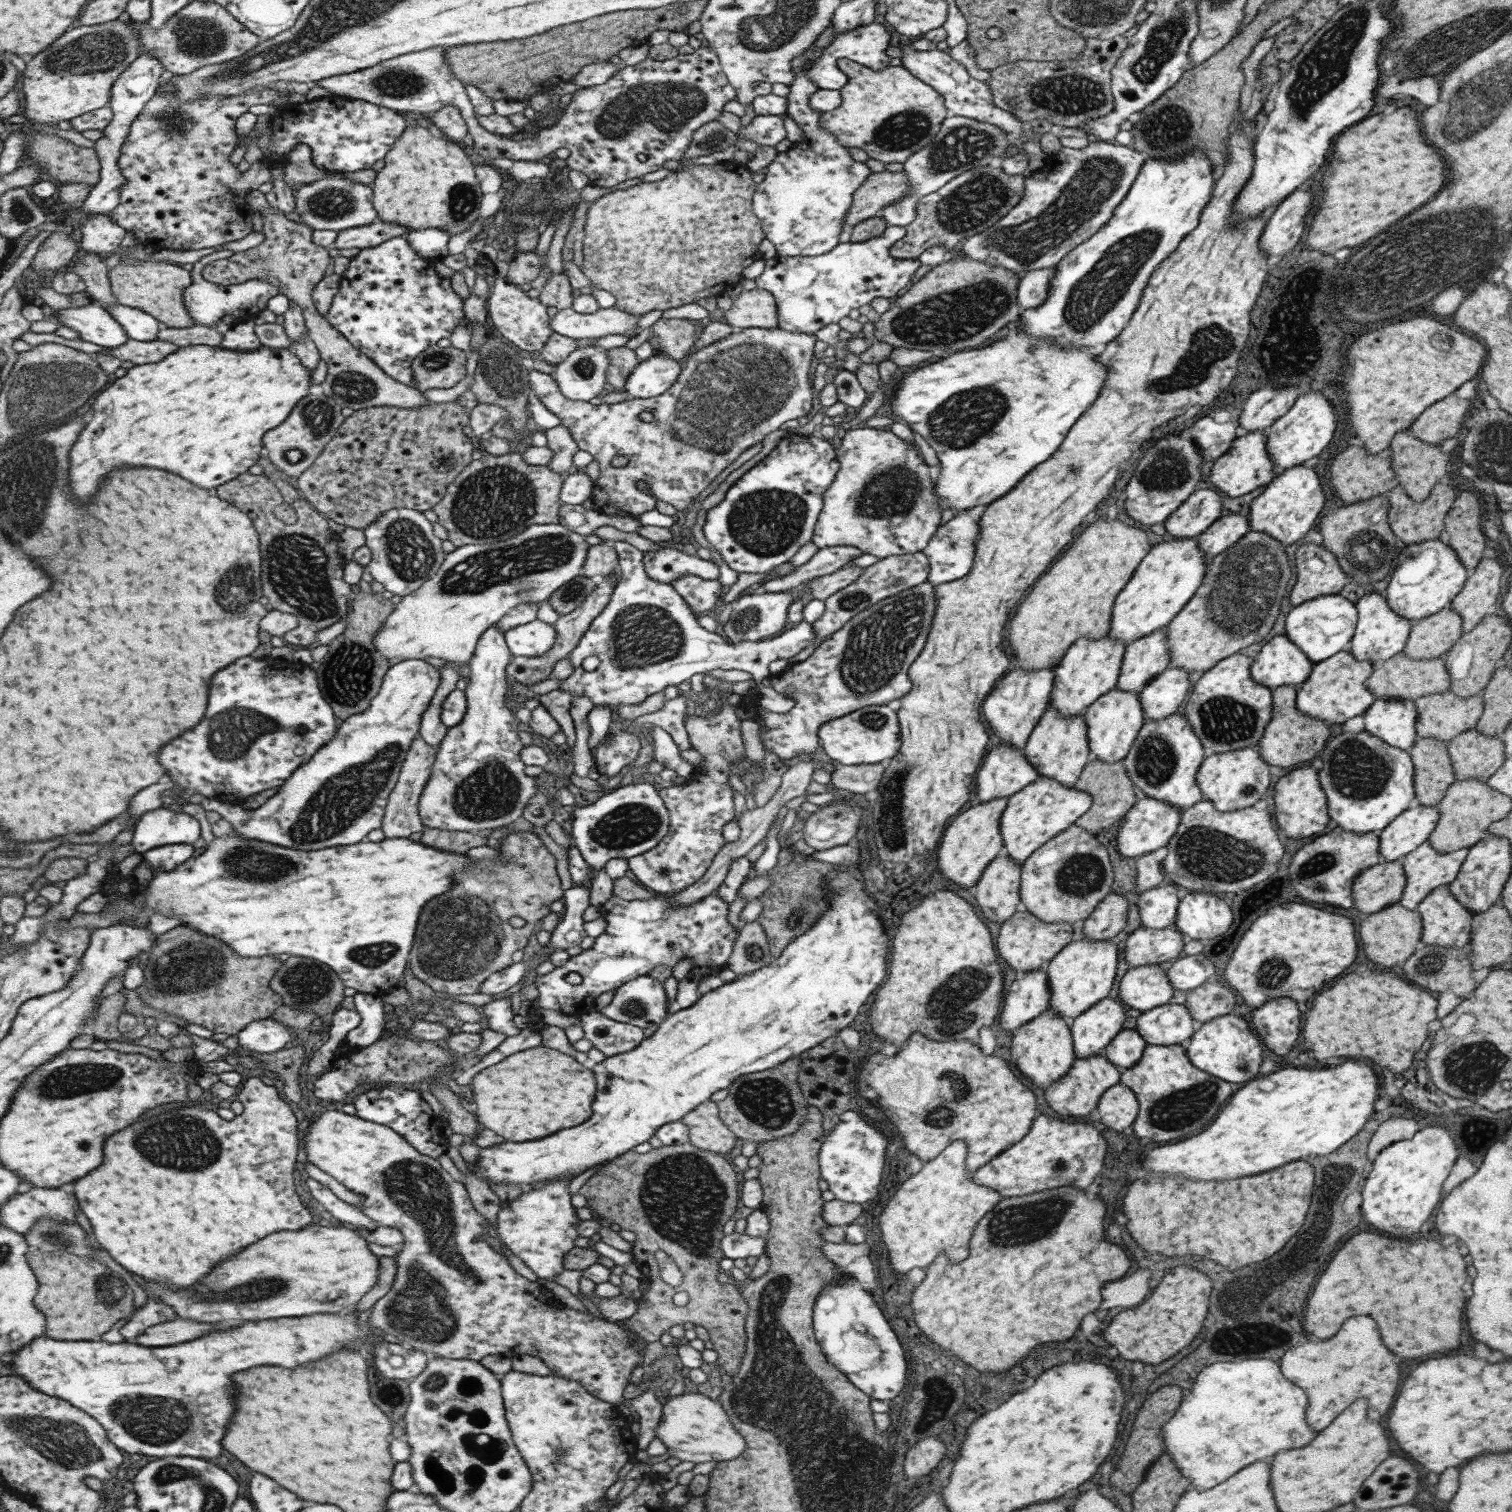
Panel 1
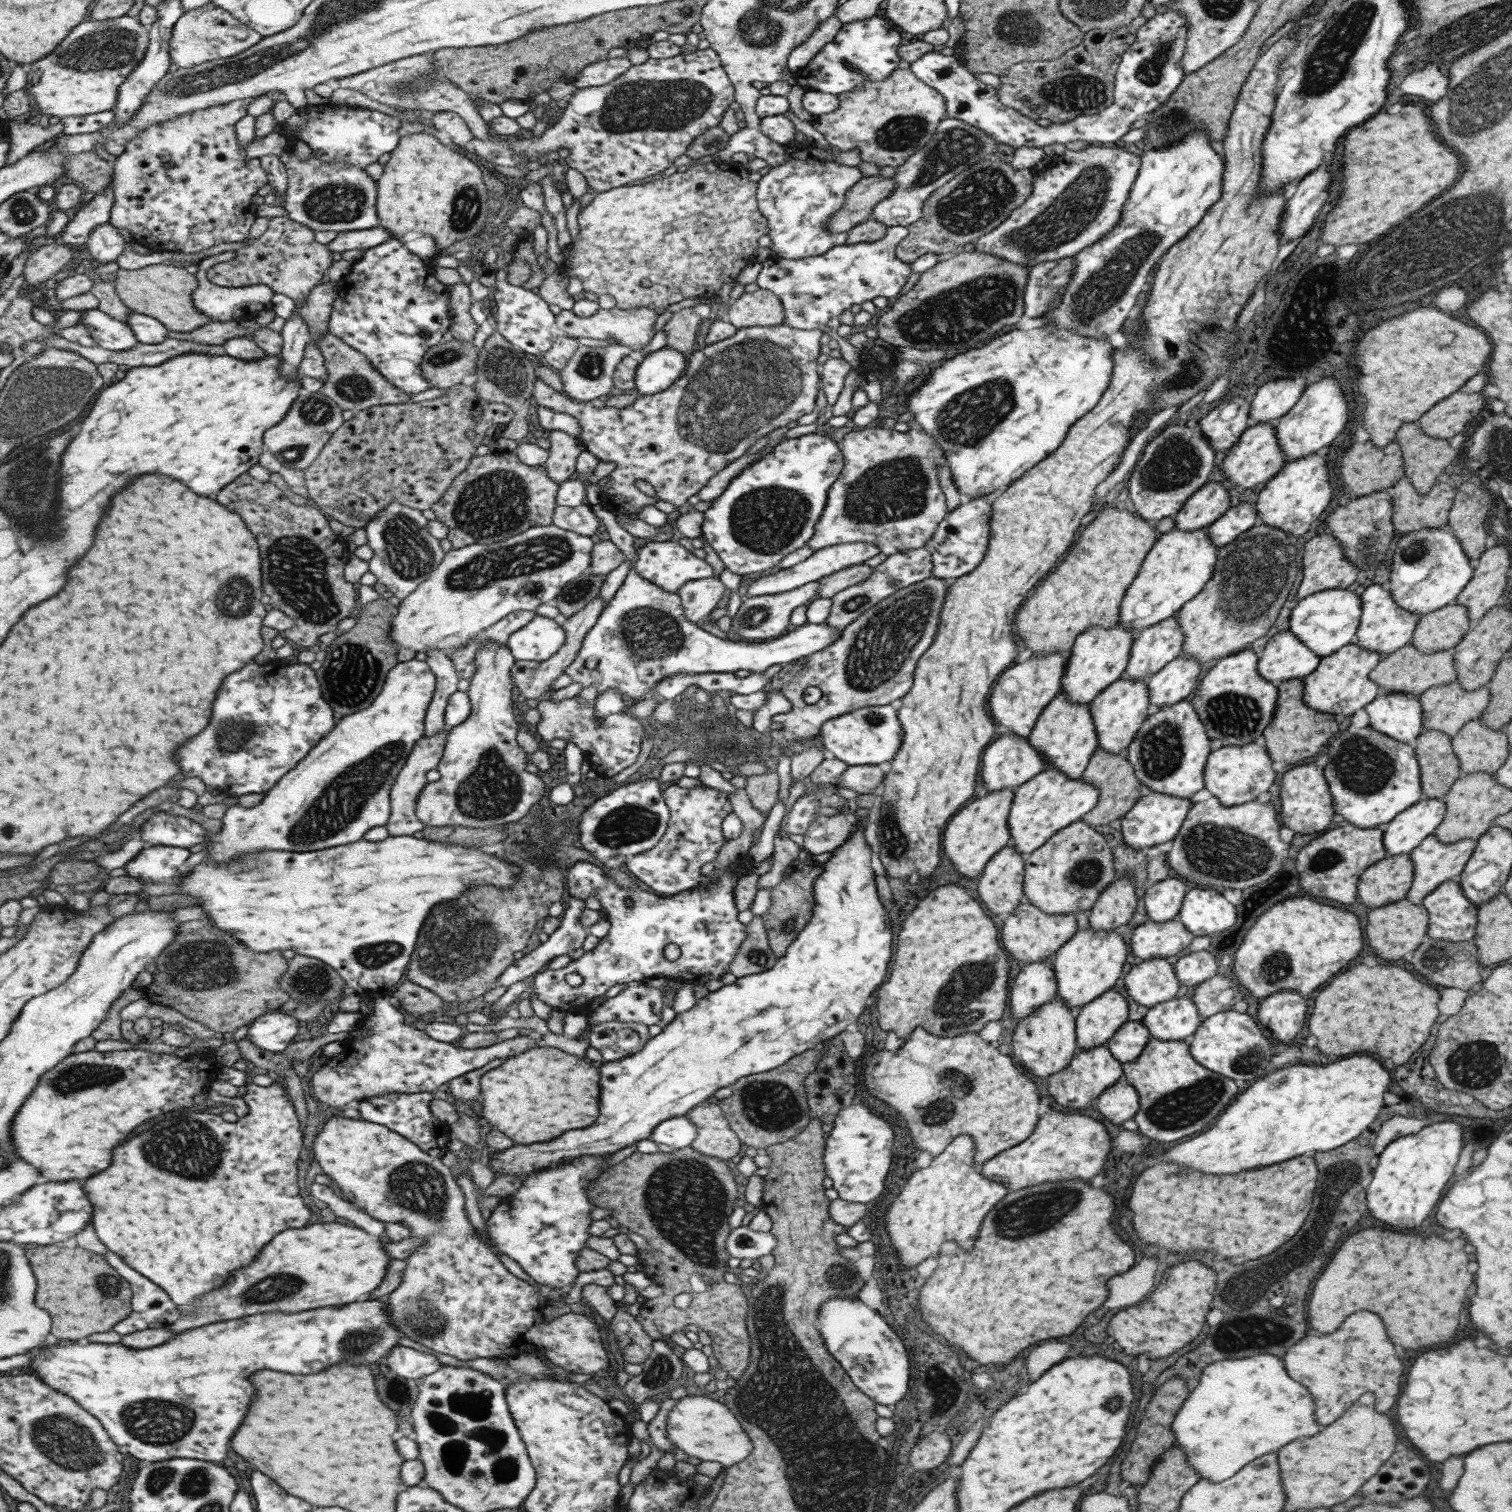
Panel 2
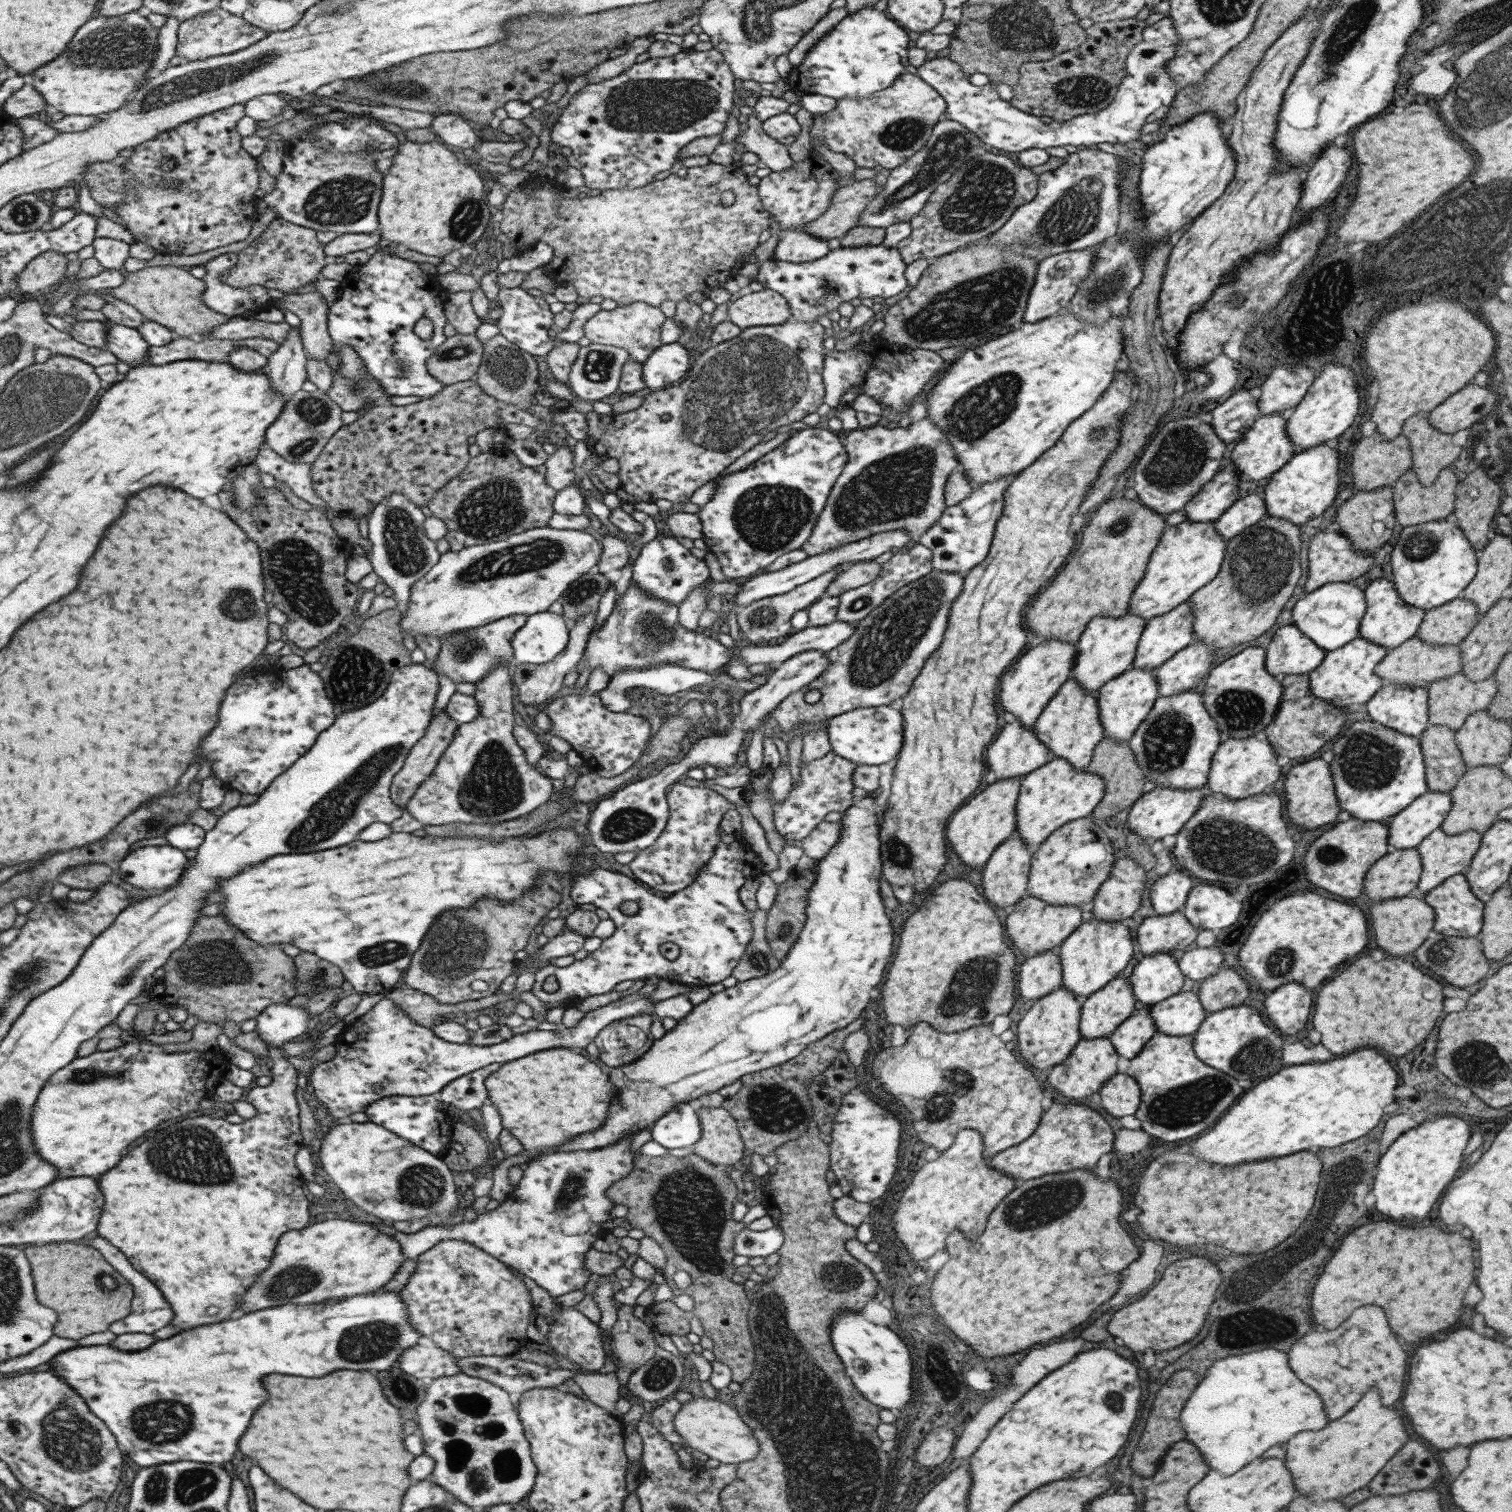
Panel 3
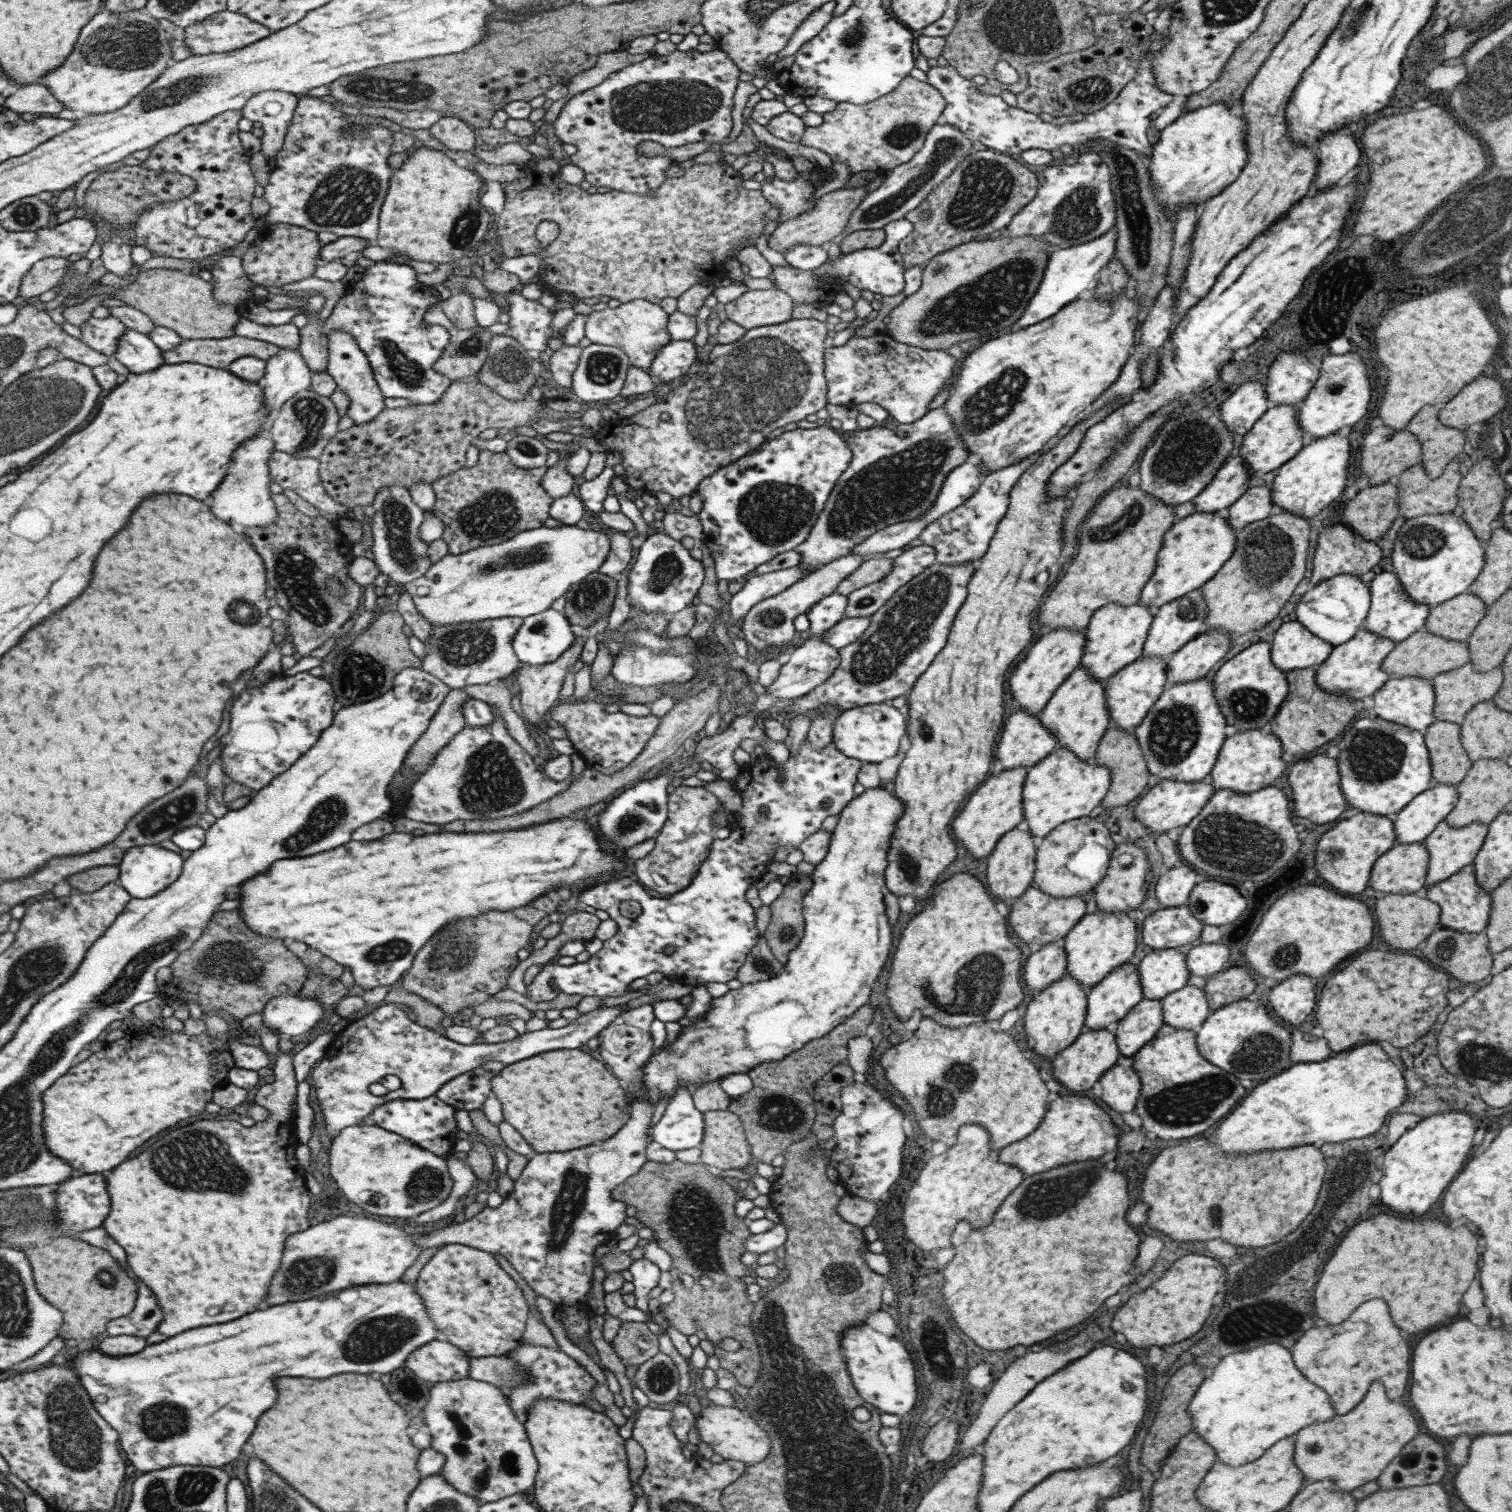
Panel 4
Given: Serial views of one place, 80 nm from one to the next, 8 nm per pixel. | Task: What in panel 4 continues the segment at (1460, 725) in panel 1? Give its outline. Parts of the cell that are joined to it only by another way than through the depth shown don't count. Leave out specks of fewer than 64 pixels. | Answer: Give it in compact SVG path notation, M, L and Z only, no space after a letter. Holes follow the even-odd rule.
M1466 662L1453 670L1447 670L1441 674L1436 674L1429 680L1432 683L1434 694L1433 716L1435 721L1444 720L1460 725L1465 715L1478 702L1490 700L1498 691L1502 683L1502 668L1496 666L1485 672L1478 672Z

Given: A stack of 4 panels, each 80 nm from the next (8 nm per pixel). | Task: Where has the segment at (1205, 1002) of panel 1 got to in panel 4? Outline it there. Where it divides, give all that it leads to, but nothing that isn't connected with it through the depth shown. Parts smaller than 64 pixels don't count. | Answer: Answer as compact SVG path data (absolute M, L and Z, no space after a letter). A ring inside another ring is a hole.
M1226 966L1209 975L1203 986L1209 1010L1213 1012L1251 994L1256 987L1252 977L1247 969L1237 966Z

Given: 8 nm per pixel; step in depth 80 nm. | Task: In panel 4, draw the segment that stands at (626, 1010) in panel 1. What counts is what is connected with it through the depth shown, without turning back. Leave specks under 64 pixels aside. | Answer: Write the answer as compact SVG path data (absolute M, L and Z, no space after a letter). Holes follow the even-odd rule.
M385 1004L362 1019L352 1022L337 1034L324 1058L311 1071L311 1087L316 1090L327 1134L333 1142L341 1130L363 1125L363 1118L375 1113L381 1105L395 1099L423 1100L433 1097L453 1078L470 1072L489 1060L503 1062L508 1066L523 1061L523 1058L533 1057L533 1054L560 1049L579 1049L623 1012L625 1008L622 1005L597 1008L580 1015L567 1026L525 1031L508 1042L459 1044L416 1023L410 1012L402 1006ZM389 1074L397 1076L401 1080L401 1086L396 1091L389 1091L382 1096L371 1094L369 1086L381 1082Z

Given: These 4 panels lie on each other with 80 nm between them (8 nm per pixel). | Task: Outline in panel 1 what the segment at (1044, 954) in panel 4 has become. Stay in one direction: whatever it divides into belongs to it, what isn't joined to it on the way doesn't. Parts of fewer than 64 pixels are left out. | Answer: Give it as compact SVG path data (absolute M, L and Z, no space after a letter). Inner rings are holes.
M1044 967L1018 975L1005 992L998 1025L1005 1031L1020 1028L1047 1010L1049 996Z

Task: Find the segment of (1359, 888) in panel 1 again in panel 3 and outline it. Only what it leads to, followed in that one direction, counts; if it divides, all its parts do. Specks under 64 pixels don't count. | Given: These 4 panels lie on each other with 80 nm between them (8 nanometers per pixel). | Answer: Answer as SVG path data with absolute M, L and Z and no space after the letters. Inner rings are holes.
M1416 847L1391 849L1365 873L1362 893L1373 903L1409 894L1417 886L1421 863Z

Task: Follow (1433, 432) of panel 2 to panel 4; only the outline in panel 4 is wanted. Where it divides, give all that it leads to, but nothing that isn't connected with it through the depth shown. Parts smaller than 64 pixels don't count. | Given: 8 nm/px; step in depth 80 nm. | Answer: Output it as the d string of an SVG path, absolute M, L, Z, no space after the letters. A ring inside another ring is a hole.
M1480 375L1469 382L1469 384L1466 384L1446 403L1441 404L1441 408L1438 410L1438 421L1443 426L1457 428L1463 432L1466 432L1467 426L1471 426L1473 423L1487 421L1488 418L1501 411L1505 404L1505 399L1507 398L1507 393L1503 391L1505 384L1504 381L1502 381L1502 384L1499 384L1493 378L1485 378Z

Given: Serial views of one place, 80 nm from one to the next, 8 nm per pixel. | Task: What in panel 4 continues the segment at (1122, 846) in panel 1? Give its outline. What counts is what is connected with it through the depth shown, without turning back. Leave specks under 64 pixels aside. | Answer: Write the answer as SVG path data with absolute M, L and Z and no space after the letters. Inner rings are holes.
M1172 779L1155 780L1134 806L1134 817L1153 832L1164 833L1169 829L1184 827L1203 808L1214 792L1213 785L1208 779L1193 783Z

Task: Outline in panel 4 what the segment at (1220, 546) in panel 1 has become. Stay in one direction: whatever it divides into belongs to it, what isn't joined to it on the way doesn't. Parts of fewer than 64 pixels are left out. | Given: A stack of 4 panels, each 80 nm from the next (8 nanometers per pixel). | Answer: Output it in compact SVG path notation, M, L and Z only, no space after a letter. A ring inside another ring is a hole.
M1249 487L1241 497L1224 511L1227 525L1233 531L1243 529L1249 522L1262 520L1281 509L1271 501L1270 487Z

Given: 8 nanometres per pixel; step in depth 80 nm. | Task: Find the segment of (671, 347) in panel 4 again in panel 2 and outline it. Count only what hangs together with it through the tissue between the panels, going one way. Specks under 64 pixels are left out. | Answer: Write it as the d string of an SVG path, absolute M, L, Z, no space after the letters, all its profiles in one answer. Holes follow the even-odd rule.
M668 345L638 358L633 384L638 394L657 394L671 386L685 370L687 354Z

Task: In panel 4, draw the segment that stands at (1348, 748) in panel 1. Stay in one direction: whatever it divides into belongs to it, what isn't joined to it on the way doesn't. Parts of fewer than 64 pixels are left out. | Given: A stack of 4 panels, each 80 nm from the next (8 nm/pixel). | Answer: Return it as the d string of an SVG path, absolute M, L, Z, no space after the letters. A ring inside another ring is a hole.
M1361 718L1353 722L1349 730L1343 732L1336 746L1339 748L1336 757L1339 786L1348 807L1377 816L1394 816L1412 798L1432 785L1429 757L1422 732L1419 730L1411 730L1382 718Z

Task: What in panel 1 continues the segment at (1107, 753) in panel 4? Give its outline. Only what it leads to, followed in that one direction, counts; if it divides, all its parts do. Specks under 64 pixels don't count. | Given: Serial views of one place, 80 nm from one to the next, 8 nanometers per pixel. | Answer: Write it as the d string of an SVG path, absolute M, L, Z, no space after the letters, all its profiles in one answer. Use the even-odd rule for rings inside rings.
M1088 760L1082 768L1074 789L1086 792L1090 796L1090 807L1074 822L1076 826L1086 830L1089 834L1097 835L1101 830L1117 824L1122 816L1134 805L1138 799L1138 791L1129 781L1125 767L1121 761L1101 762Z

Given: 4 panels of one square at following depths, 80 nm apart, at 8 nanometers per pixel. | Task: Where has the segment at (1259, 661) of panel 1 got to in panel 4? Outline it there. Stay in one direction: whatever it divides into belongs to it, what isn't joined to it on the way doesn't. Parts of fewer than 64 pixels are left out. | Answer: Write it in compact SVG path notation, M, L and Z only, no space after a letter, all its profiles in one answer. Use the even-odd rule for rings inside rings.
M1300 622L1282 623L1270 643L1269 658L1283 674L1298 668L1309 668L1320 665L1333 645L1309 633Z

